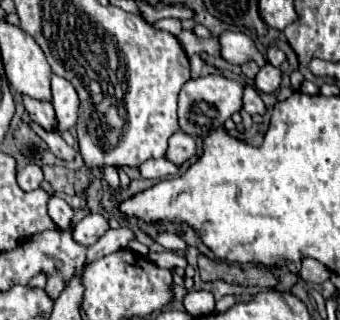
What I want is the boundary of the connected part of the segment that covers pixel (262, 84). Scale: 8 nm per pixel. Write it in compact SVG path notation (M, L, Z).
M266 64L266 66L260 68L260 72L256 74L254 84L256 84L256 88L258 88L260 92L270 94L270 92L274 92L274 90L280 86L280 80L282 80L282 72L280 72L276 66Z

